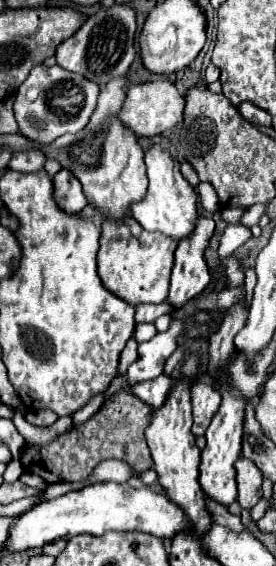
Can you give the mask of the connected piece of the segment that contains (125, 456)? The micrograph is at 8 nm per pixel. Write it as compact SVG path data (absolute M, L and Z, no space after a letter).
M120 389L102 407L82 425L74 425L58 439L50 441L50 445L30 445L26 443L20 455L22 469L42 477L46 483L62 483L62 481L84 481L94 465L104 459L120 459L126 461L136 473L148 471L152 467L150 449L144 439L144 429L150 423L152 407L144 401L136 399L128 389Z

